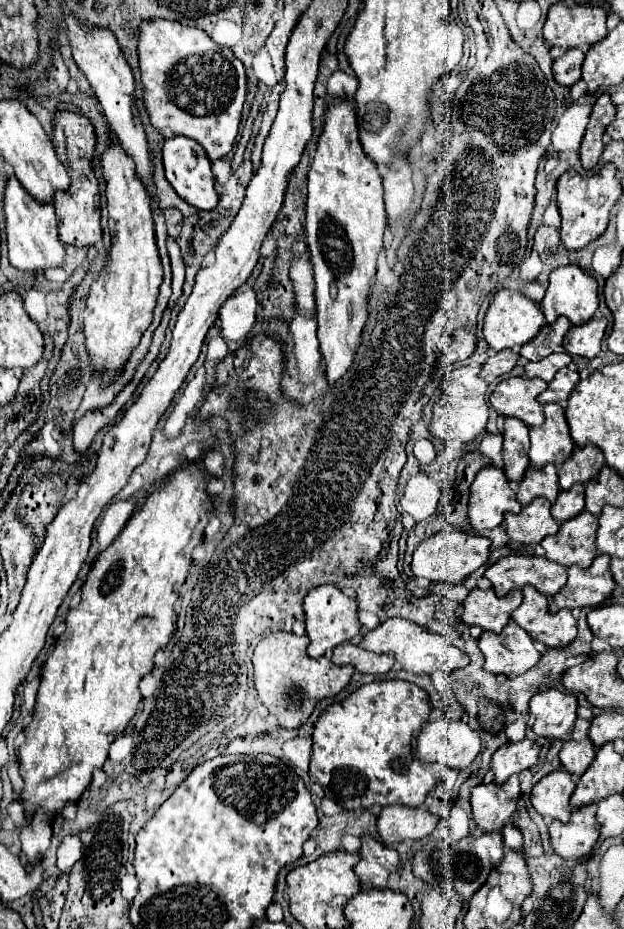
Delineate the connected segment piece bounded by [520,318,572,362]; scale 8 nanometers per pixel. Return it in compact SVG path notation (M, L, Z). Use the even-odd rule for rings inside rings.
M558 318L554 324L542 326L538 336L534 336L528 344L522 346L520 356L528 358L530 362L540 362L542 358L550 356L552 352L562 352L562 340L564 334L570 330L570 320L568 318Z

